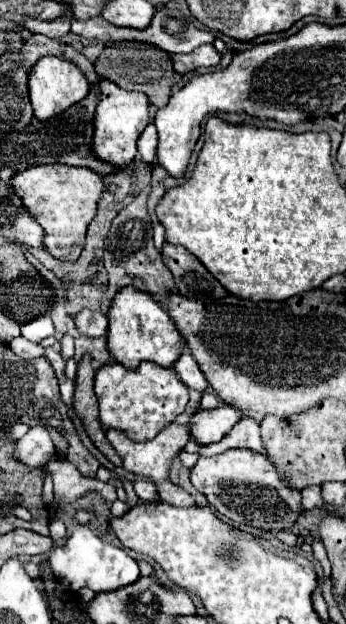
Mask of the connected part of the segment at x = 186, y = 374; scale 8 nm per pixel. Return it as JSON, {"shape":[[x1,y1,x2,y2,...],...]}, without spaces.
{"shape":[[181,354,181,358,177,360,177,364,173,366,179,380,189,388,189,390,197,390,197,392,205,392,209,388,205,374,201,372,199,364,195,362,195,358,191,354]]}

